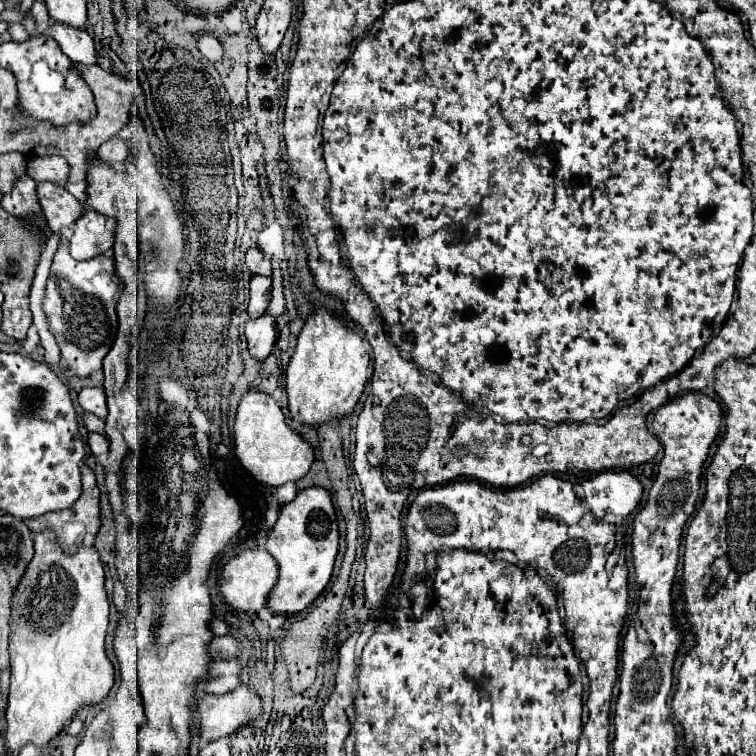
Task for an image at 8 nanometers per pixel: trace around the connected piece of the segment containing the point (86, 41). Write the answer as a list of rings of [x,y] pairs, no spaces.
[[[51,21],[51,27],[53,27],[53,39],[59,43],[61,51],[69,59],[73,59],[75,63],[81,63],[81,65],[95,65],[97,63],[93,39],[89,37],[87,31],[59,25],[55,21]]]

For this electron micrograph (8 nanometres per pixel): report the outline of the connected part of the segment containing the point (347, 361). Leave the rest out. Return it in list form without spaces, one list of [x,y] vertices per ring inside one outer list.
[[[319,307],[305,323],[297,337],[295,355],[287,367],[287,399],[289,415],[309,427],[327,421],[339,421],[353,415],[359,397],[369,379],[369,345],[355,333],[353,323],[341,321],[333,311]]]

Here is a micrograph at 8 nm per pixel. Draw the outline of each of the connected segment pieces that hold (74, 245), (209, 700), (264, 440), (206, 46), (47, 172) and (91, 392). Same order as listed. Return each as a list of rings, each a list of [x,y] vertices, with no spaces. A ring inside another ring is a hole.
[[[87,211],[75,221],[71,235],[71,255],[73,259],[89,259],[99,253],[105,253],[115,243],[115,225],[113,217],[105,217],[97,211]]]
[[[247,685],[225,695],[205,695],[197,705],[199,735],[215,741],[235,733],[261,715],[261,697]]]
[[[249,391],[237,409],[235,417],[235,455],[241,467],[259,483],[269,487],[281,487],[289,481],[299,481],[309,473],[313,463],[313,449],[291,431],[285,423],[285,415],[275,399],[261,391]]]
[[[211,35],[199,37],[197,45],[199,45],[199,51],[201,51],[209,61],[217,61],[217,59],[223,57],[223,47],[221,47],[221,43],[219,43],[215,37],[211,37]]]
[[[41,157],[29,159],[27,173],[35,181],[61,181],[67,179],[67,161],[63,157]]]
[[[87,387],[79,393],[79,405],[89,411],[95,413],[97,417],[105,419],[107,417],[107,403],[105,403],[105,391],[103,387]]]

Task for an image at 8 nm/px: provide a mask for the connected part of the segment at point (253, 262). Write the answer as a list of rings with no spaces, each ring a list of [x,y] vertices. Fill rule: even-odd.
[[[251,247],[245,255],[247,259],[247,267],[251,271],[251,275],[271,275],[271,261],[255,247]]]

